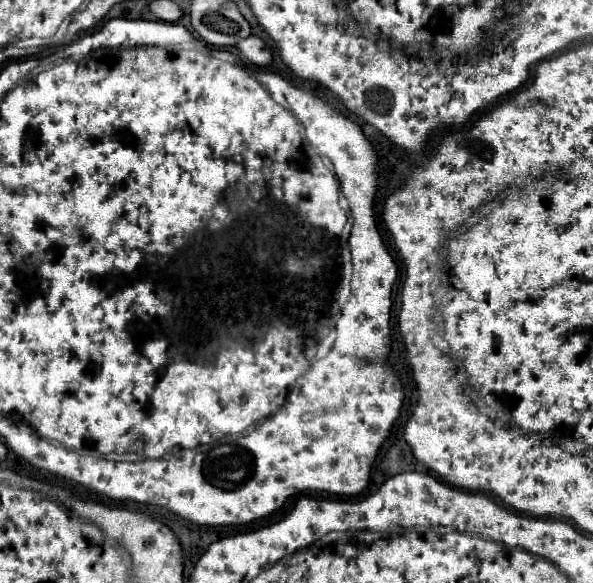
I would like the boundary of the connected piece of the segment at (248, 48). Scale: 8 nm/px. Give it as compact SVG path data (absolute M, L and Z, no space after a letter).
M250 35L250 37L246 37L244 41L240 41L238 49L240 49L240 53L244 55L244 59L248 59L248 61L254 63L254 65L266 67L266 65L270 65L270 61L272 61L272 51L270 51L270 49L266 47L266 43L264 43L260 37L256 37L256 35Z

